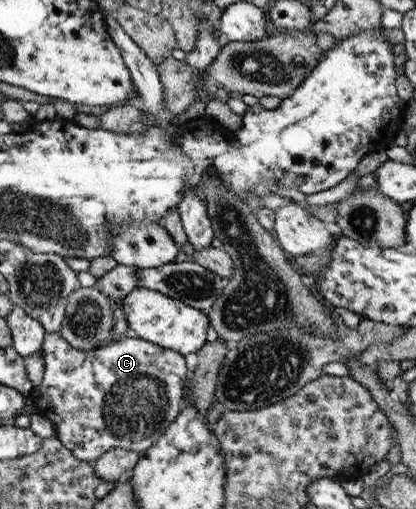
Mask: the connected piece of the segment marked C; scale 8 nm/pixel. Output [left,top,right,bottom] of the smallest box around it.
[27,332,186,462]

